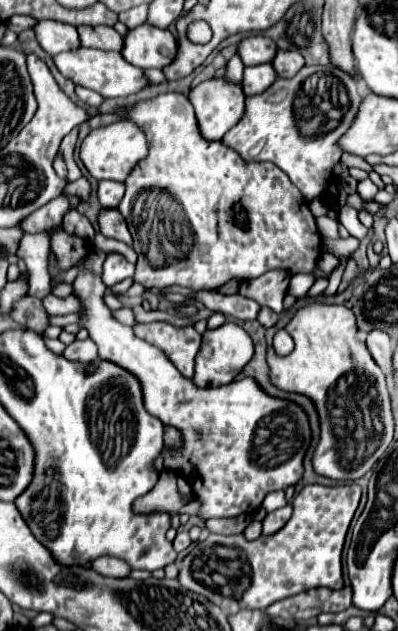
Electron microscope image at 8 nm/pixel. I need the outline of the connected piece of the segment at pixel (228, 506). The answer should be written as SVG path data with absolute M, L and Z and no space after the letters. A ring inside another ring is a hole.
M82 272L72 286L84 308L84 328L88 328L90 338L96 342L100 358L138 376L146 410L164 424L182 430L184 446L174 454L164 450L162 456L166 466L184 472L186 478L200 478L200 482L190 482L196 498L202 500L200 518L230 518L254 512L268 492L284 490L302 478L312 430L308 414L300 404L266 394L254 378L234 380L210 390L198 388L192 380L186 380L158 348L146 344L130 326L112 318L102 302L106 286L100 276ZM186 454L196 464L196 474L194 470L186 470Z

